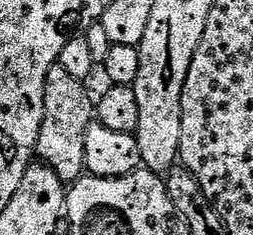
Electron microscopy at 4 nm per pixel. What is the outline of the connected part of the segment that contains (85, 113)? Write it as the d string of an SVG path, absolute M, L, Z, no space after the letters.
M59 63L50 68L44 92L44 120L36 141L37 157L59 176L65 184L71 184L85 173L86 130L95 119L96 104L80 81Z

